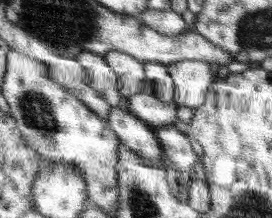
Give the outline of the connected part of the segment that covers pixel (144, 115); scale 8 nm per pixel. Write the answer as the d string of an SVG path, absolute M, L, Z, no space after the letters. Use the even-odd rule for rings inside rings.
M141 91L124 99L123 106L150 127L160 128L178 121L179 105L174 100L162 102L154 94L149 95Z

